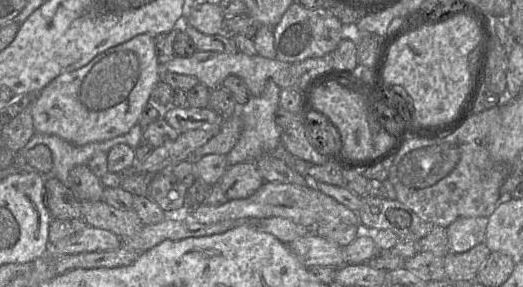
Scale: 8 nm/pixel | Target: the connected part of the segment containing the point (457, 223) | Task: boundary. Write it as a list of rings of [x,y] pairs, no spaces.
[[[466,217],[455,220],[447,227],[449,251],[464,253],[484,242],[488,222],[487,217]]]

